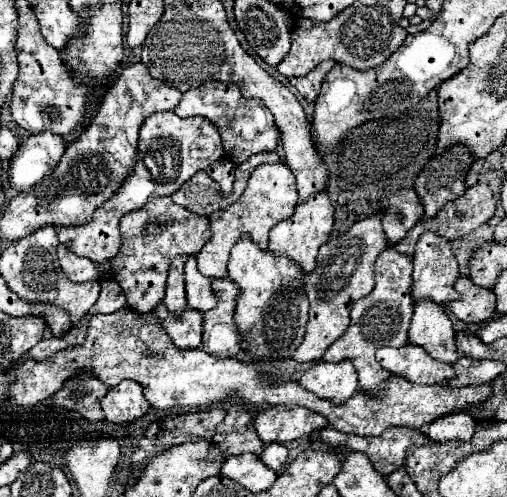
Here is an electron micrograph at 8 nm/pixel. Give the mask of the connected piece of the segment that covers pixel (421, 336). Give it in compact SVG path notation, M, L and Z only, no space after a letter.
M420 300L420 304L414 302L414 314L408 332L412 344L422 346L436 360L452 364L462 358L454 346L454 336L456 334L452 328L426 328L426 300Z

